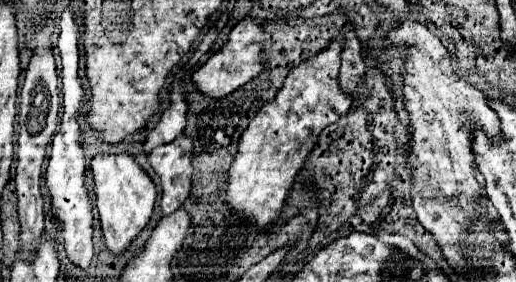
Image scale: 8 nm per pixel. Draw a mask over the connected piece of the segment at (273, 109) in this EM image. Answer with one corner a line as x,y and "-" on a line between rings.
337,31
325,49
293,67
275,99
263,103
239,139
237,155
229,169
225,205
247,215
257,229
271,229
279,219
289,189
315,147
319,133
351,107
353,97
345,95
337,83
341,49
345,43
343,35
343,31

